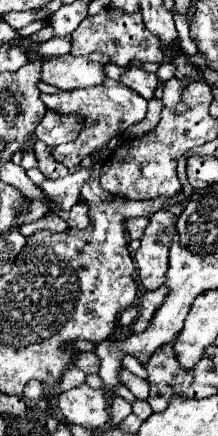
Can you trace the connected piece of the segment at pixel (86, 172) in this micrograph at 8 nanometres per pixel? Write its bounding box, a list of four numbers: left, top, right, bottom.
[38,169,90,211]

